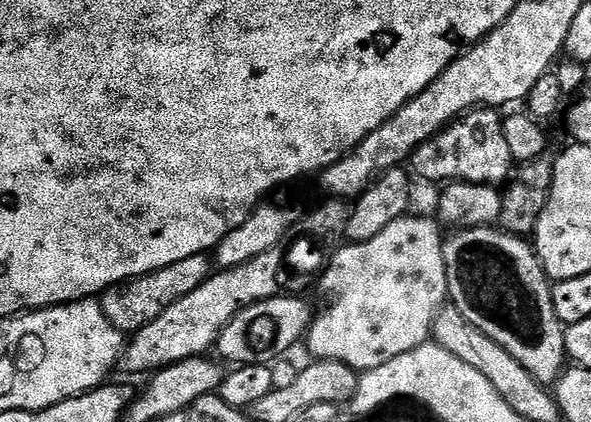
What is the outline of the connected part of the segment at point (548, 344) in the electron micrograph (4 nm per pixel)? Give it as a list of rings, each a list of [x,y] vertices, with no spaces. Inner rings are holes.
[[[480,226],[479,228],[471,228],[470,230],[458,230],[452,236],[454,238],[446,237],[443,242],[443,256],[445,257],[445,271],[447,272],[447,288],[449,289],[448,301],[459,312],[463,312],[463,316],[467,316],[467,320],[471,320],[471,324],[475,324],[475,328],[479,328],[479,332],[491,336],[491,340],[495,340],[495,344],[499,344],[499,348],[507,348],[507,352],[511,352],[511,356],[515,356],[515,360],[519,360],[519,364],[523,368],[527,368],[527,372],[531,372],[531,376],[535,376],[535,380],[539,380],[542,384],[556,383],[567,366],[565,327],[562,326],[559,316],[555,316],[553,288],[550,279],[545,277],[545,269],[542,268],[540,260],[537,259],[536,249],[534,249],[530,243],[528,246],[528,244],[525,243],[528,241],[526,241],[524,237],[516,234],[508,234],[507,231],[494,228],[493,226]]]

